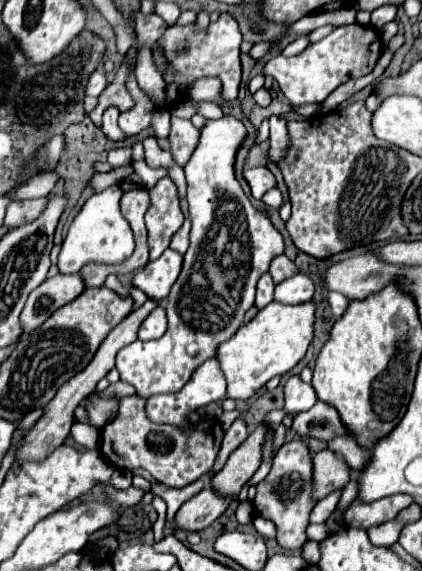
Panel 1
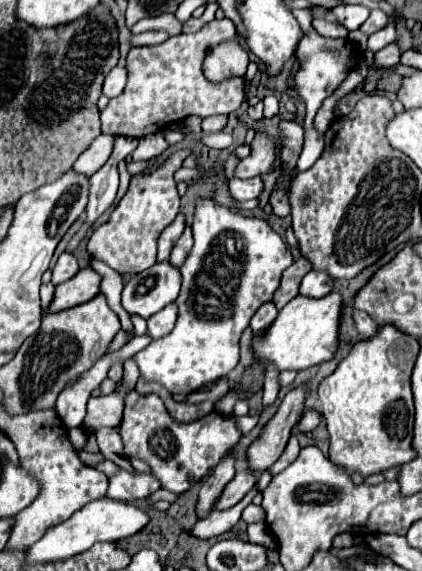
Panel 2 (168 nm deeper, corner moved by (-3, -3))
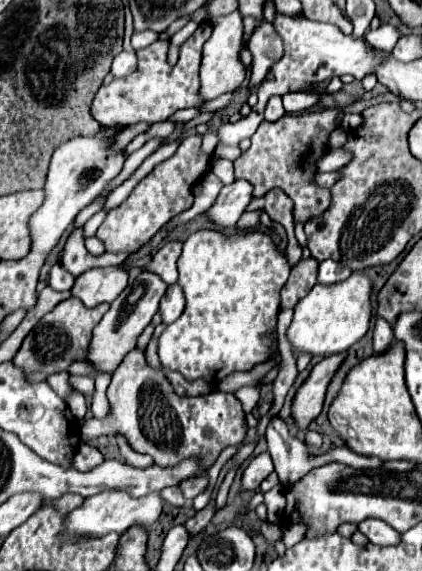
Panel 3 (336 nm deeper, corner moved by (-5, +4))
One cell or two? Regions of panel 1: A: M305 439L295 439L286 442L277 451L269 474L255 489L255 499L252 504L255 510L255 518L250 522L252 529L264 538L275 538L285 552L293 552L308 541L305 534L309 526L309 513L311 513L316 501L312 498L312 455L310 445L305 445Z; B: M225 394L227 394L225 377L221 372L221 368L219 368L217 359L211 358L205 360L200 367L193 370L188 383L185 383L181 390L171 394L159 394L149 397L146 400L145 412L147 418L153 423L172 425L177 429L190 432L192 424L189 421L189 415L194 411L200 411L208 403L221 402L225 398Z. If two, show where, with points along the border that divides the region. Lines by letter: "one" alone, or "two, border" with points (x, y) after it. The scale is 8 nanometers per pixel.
A: two, border (256, 515), (260, 514), (273, 523), (276, 536)
B: one

